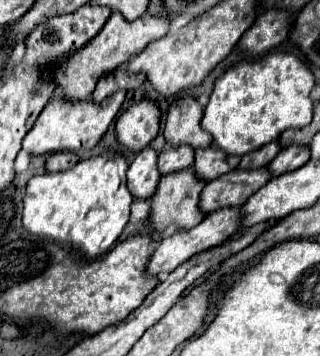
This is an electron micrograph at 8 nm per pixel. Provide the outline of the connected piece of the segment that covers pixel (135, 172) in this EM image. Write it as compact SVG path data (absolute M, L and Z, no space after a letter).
M147 147L143 153L139 153L133 163L127 169L127 187L133 197L137 199L149 199L155 193L155 177L159 183L159 171L155 165L155 151Z

